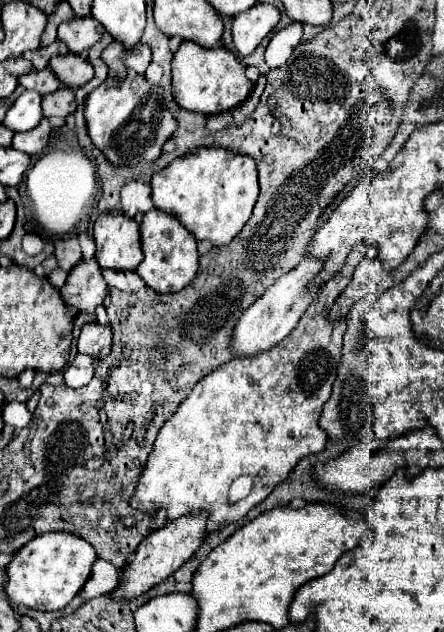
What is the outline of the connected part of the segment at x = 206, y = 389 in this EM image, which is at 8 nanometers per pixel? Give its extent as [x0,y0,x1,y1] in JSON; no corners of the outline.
[132,248,364,526]

